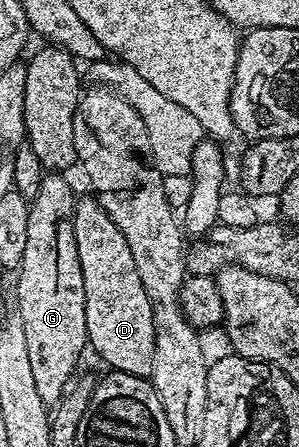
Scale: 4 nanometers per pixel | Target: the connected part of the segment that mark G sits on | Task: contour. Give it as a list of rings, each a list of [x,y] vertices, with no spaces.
[[[49,173],[42,178],[39,185],[39,193],[35,193],[35,197],[29,204],[29,216],[27,217],[27,249],[23,252],[22,263],[17,276],[17,307],[16,312],[21,316],[25,332],[27,333],[27,357],[31,357],[31,374],[35,376],[35,389],[39,389],[39,397],[43,399],[47,405],[56,405],[61,402],[63,392],[70,386],[71,380],[74,378],[73,370],[77,367],[77,362],[81,359],[81,354],[87,351],[87,317],[85,316],[85,290],[83,289],[83,269],[79,265],[79,249],[75,241],[75,229],[73,228],[73,209],[75,206],[75,194],[73,195],[73,187],[65,180],[66,176],[61,173]]]

